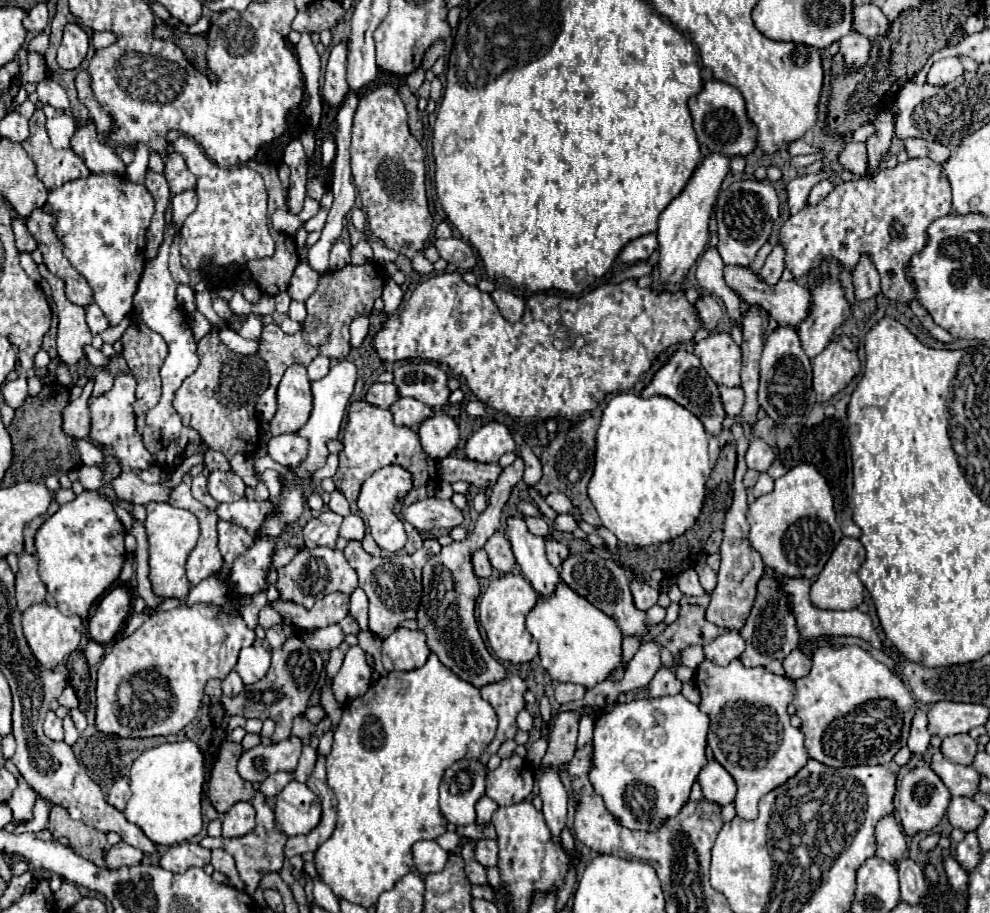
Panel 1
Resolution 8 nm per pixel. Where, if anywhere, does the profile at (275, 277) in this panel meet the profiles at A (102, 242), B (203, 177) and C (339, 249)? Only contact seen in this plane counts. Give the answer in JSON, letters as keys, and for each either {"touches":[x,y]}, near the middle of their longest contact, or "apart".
{"A":"apart","B":{"touches":[267,256]},"C":"apart"}

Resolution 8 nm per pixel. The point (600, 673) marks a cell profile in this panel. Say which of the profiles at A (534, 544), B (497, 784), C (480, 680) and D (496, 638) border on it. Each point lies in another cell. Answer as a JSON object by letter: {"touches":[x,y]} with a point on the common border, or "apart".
{"A":{"touches":[552,593]},"B":"apart","C":"apart","D":{"touches":[529,631]}}

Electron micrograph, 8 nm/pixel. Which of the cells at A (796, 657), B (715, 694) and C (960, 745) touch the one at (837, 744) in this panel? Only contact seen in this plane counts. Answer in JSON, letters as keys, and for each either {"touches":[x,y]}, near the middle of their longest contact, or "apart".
{"A":{"touches":[809,670]},"B":{"touches":[803,742]},"C":"apart"}

